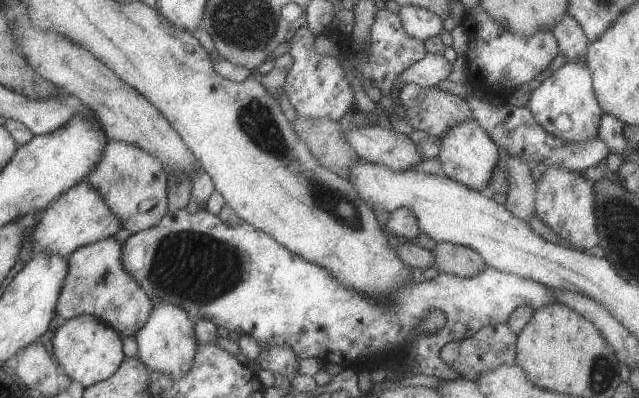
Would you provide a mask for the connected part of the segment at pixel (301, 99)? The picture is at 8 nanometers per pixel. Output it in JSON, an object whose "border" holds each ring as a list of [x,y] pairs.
{"border":[[[303,25],[295,31],[295,35],[291,39],[285,41],[289,45],[287,55],[293,57],[293,67],[287,71],[283,91],[289,99],[289,103],[293,105],[293,109],[297,111],[297,117],[333,119],[335,123],[339,123],[343,119],[343,115],[349,113],[349,109],[355,111],[353,91],[351,91],[349,79],[347,79],[343,67],[341,67],[341,59],[331,57],[331,55],[327,55],[327,57],[317,55],[313,51],[315,39],[317,39],[317,35],[307,25]]]}

